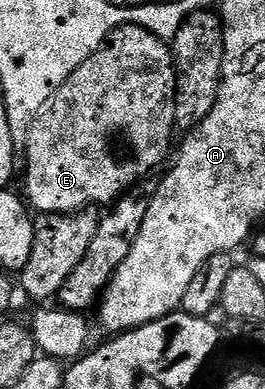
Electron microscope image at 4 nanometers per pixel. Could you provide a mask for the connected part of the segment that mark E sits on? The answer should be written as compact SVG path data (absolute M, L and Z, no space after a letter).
M122 24L107 35L107 41L41 106L37 118L33 118L33 126L25 133L26 203L39 214L74 214L99 206L95 204L110 206L134 185L146 181L154 168L168 163L172 155L171 135L176 132L174 51L168 41L157 38L149 30L136 24Z

